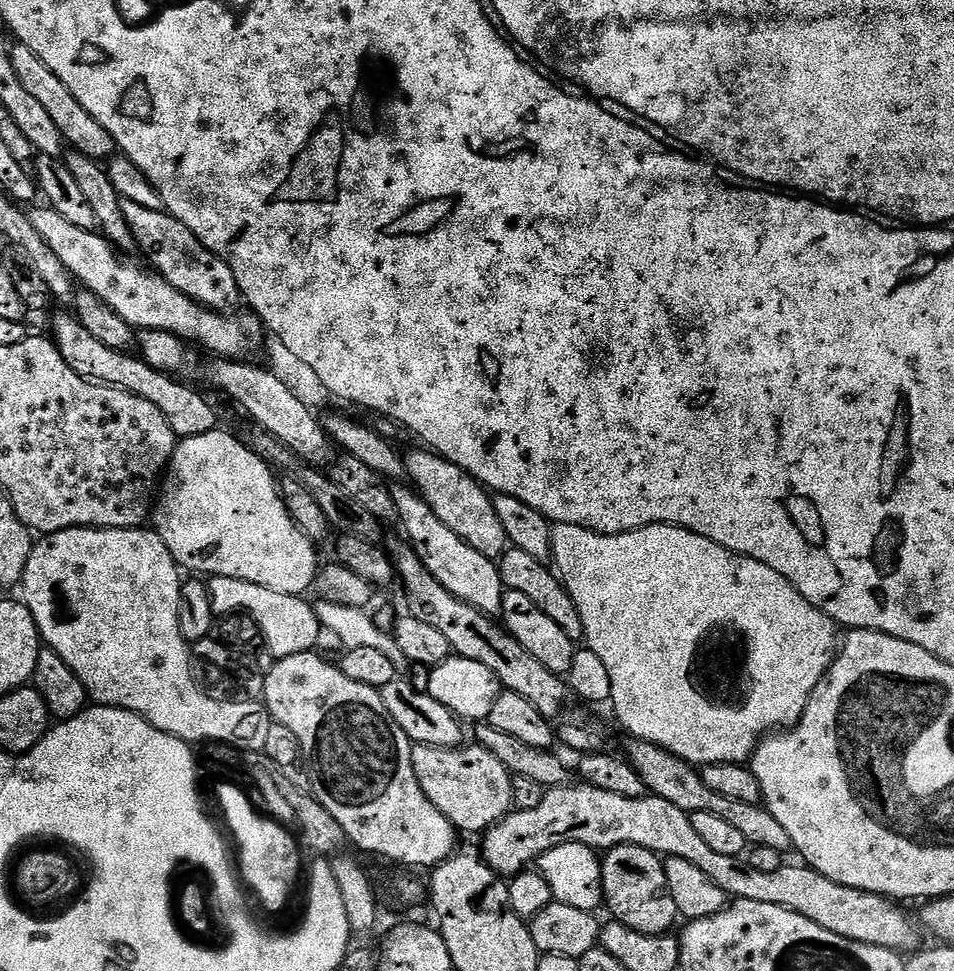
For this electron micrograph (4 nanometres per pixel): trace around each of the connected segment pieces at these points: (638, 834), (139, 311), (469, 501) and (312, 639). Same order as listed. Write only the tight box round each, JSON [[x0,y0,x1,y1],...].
[[482,782,920,954],[30,206,266,361],[404,446,510,562],[207,577,322,657]]

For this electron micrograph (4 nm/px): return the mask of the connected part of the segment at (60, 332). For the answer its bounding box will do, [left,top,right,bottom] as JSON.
[50,310,217,437]

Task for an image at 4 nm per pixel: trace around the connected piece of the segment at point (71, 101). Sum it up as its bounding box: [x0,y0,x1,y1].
[12,43,117,162]

